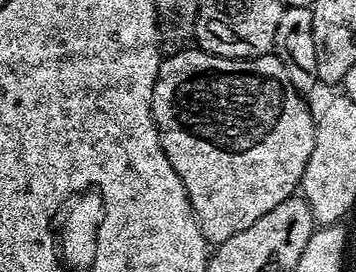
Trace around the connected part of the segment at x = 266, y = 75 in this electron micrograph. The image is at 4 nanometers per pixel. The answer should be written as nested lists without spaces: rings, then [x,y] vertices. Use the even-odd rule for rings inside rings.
[[[197,47],[171,53],[158,66],[152,111],[158,138],[172,171],[180,175],[194,209],[194,218],[210,243],[227,241],[236,231],[252,227],[260,215],[295,196],[314,146],[315,114],[292,83],[284,63],[273,52],[262,57],[217,57]]]

